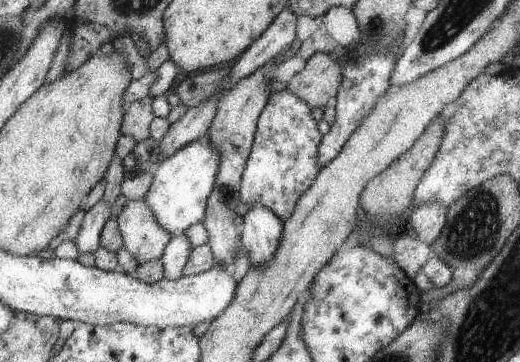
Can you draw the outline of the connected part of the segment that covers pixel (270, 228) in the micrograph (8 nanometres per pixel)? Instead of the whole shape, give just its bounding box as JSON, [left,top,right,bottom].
[240,205,283,266]

